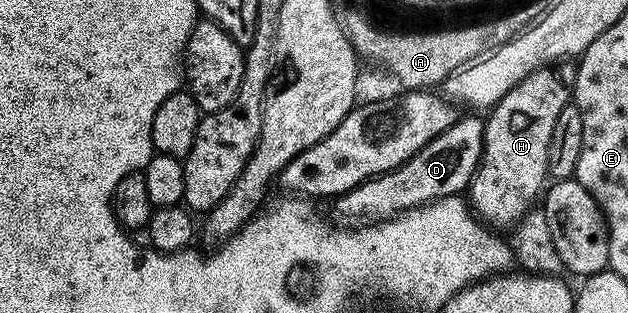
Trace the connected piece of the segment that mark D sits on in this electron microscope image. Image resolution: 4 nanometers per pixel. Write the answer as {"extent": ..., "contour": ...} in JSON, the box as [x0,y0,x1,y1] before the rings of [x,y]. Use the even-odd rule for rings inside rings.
{"extent":[334,114,485,226],"contour":[[[476,114],[461,115],[446,131],[424,145],[413,157],[398,168],[358,185],[347,194],[337,197],[334,208],[339,221],[350,226],[363,222],[390,220],[399,212],[417,208],[441,197],[459,195],[465,191],[474,176],[483,152],[485,121]]]}

